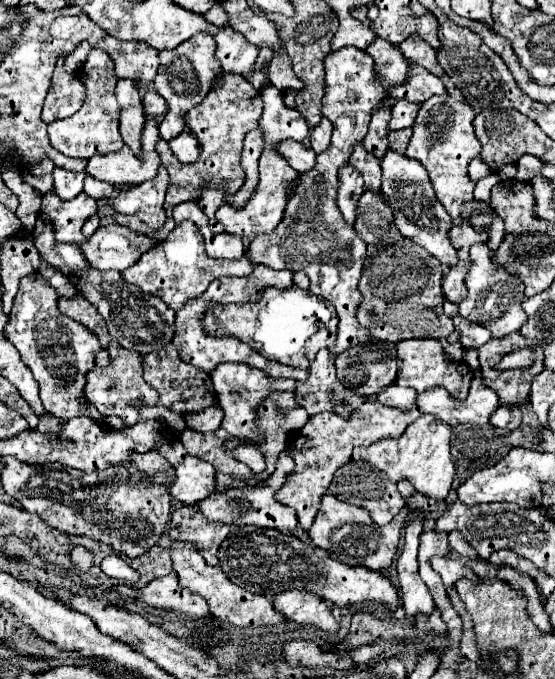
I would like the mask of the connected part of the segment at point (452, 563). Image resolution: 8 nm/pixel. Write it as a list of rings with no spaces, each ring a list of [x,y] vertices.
[[[434,558],[432,564],[434,564],[434,570],[438,570],[438,574],[442,576],[442,582],[444,582],[446,588],[452,588],[454,582],[460,580],[460,578],[468,578],[468,580],[476,580],[478,582],[478,576],[466,564],[462,564],[460,560]]]

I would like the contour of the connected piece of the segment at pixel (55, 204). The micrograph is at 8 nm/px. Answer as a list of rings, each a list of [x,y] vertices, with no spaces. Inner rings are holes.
[[[80,192],[74,200],[60,200],[56,194],[42,196],[42,214],[50,216],[54,224],[54,236],[58,242],[80,244],[86,236],[80,232],[84,222],[96,214],[98,202],[88,194]]]

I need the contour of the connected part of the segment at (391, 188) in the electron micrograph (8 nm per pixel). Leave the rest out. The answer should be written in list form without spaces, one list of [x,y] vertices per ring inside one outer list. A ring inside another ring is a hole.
[[[392,150],[386,152],[386,156],[380,162],[384,180],[382,180],[382,194],[388,196],[392,210],[394,210],[394,222],[402,236],[416,240],[426,252],[436,256],[444,266],[454,266],[458,262],[458,252],[452,248],[452,242],[448,240],[448,230],[452,228],[452,220],[444,206],[436,200],[432,182],[428,180],[428,170],[408,156],[396,154]]]

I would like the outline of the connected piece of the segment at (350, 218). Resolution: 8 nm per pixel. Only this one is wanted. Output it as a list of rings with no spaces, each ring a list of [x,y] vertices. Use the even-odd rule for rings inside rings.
[[[344,166],[338,176],[340,176],[338,208],[340,208],[346,224],[354,226],[354,222],[356,222],[356,204],[358,204],[358,198],[362,196],[362,192],[364,192],[364,180],[360,178],[360,172],[350,168],[350,166]]]

